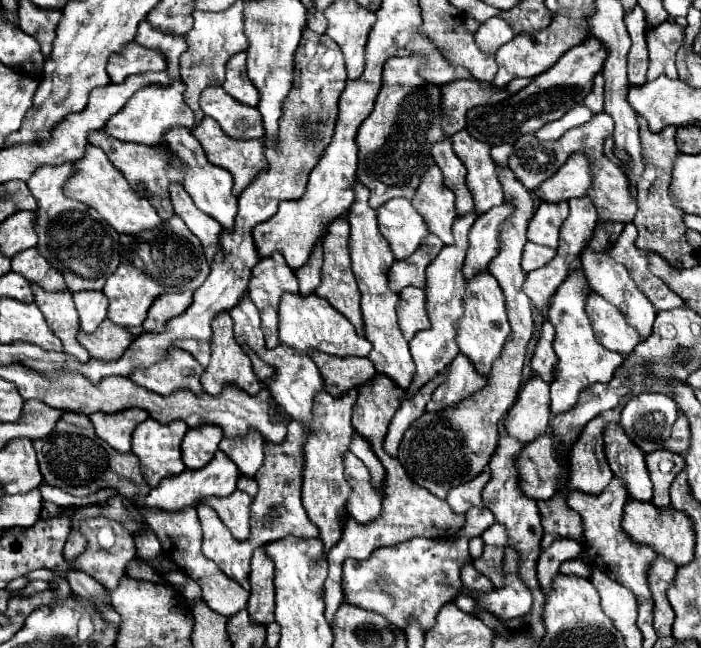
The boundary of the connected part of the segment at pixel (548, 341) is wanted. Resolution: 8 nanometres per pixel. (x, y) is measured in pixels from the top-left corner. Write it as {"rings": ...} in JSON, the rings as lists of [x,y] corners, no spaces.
{"rings":[[[546,320],[544,326],[542,326],[542,334],[540,334],[540,340],[536,344],[536,350],[534,350],[534,356],[532,356],[532,370],[542,376],[542,380],[546,380],[546,384],[552,384],[554,382],[554,374],[556,374],[556,364],[558,364],[558,358],[556,358],[556,352],[552,348],[552,340],[554,340],[554,328],[552,324]]]}

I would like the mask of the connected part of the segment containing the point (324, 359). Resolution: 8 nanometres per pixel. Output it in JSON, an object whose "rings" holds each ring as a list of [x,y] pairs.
{"rings":[[[314,352],[314,356],[310,358],[318,364],[318,370],[322,372],[326,384],[324,390],[330,392],[332,396],[342,396],[342,390],[362,386],[376,374],[372,362],[360,356],[338,358],[338,356],[322,356],[322,352]]]}

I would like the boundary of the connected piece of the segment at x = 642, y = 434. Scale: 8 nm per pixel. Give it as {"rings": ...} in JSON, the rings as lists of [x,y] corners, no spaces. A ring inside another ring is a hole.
{"rings":[[[644,392],[628,400],[622,410],[620,426],[646,452],[662,450],[670,428],[678,418],[676,402],[660,392]]]}

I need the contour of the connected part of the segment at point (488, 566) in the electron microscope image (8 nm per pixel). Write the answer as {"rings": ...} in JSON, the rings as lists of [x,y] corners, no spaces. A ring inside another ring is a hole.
{"rings":[[[486,546],[484,554],[476,560],[472,560],[474,568],[480,570],[484,576],[488,576],[496,584],[496,588],[500,588],[504,584],[502,554],[504,554],[504,548],[500,548],[500,546]]]}

